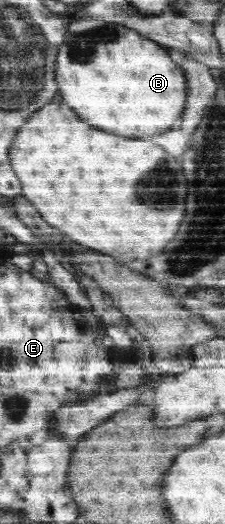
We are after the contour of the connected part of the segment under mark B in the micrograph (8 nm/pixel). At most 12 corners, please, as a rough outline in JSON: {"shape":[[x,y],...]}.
{"shape":[[74,19],[59,99],[140,138],[187,108],[185,63],[121,23]]}

